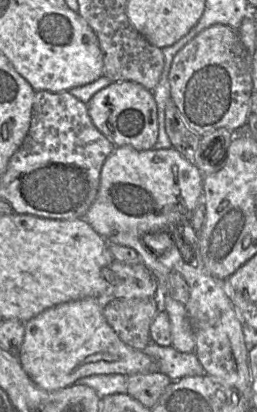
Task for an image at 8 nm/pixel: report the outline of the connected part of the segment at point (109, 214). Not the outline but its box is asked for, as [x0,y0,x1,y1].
[81,146,203,353]

